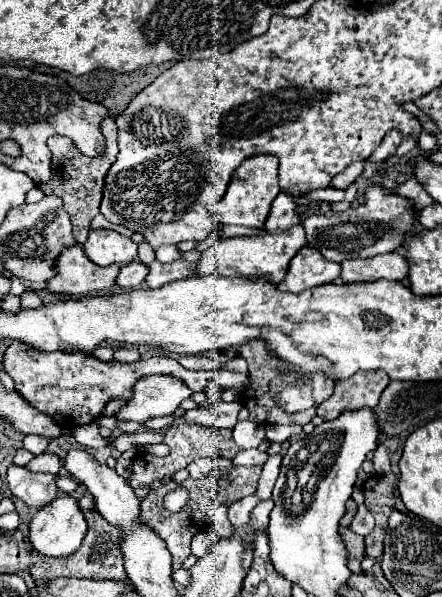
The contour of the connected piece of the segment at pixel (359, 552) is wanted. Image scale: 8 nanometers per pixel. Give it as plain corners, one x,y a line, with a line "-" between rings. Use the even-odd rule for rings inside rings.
342,528
342,538
344,538
344,544
346,544
348,552
350,552
348,568
350,568
354,574
362,572
360,562
362,562
364,556
366,556
366,550
364,550
364,536
354,534
350,528

